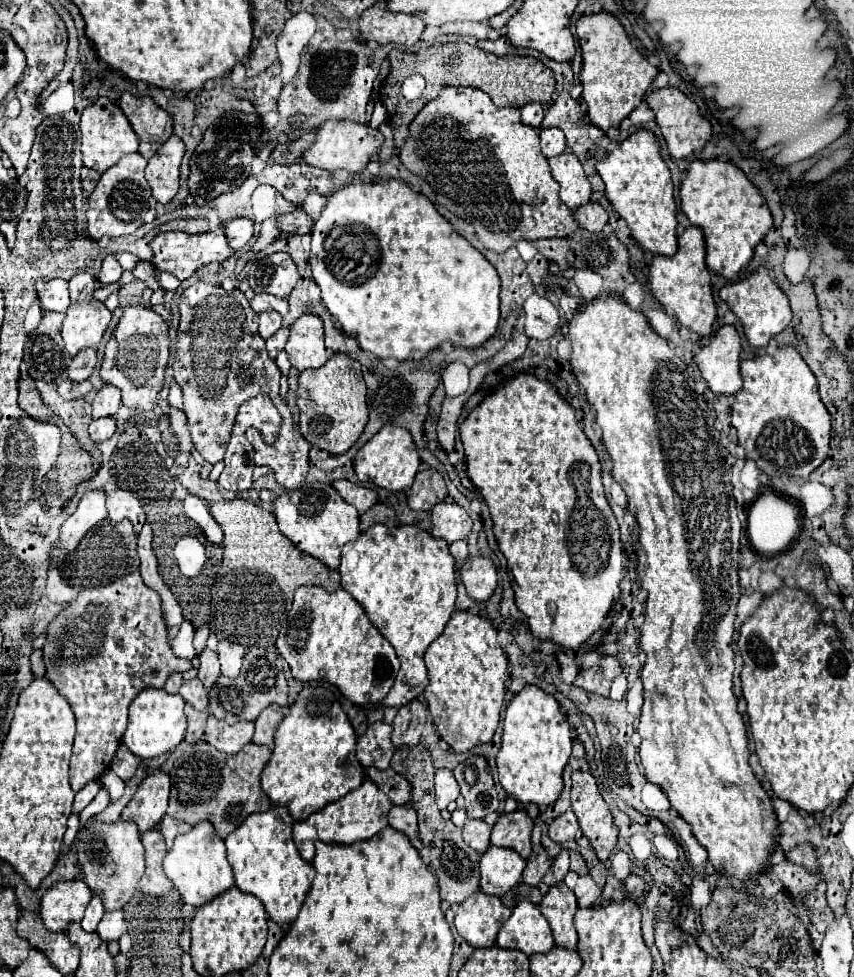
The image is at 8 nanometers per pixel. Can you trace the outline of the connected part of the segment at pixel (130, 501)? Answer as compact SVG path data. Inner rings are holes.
M117 489L117 491L107 493L107 511L109 511L109 519L113 521L129 519L133 523L135 533L139 533L141 527L145 525L145 511L139 499L129 491Z

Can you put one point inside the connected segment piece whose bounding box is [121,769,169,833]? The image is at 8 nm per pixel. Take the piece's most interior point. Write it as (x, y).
(149, 803)

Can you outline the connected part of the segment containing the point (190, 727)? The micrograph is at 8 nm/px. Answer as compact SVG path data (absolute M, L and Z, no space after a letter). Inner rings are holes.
M189 703L185 705L185 715L187 715L187 733L185 733L185 741L187 743L195 743L203 737L203 725L209 717L207 711L195 711Z

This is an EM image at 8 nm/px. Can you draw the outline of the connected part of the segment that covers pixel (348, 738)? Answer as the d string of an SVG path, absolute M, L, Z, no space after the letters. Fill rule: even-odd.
M323 685L305 687L295 699L295 703L289 707L289 713L277 725L273 755L261 773L261 787L275 805L285 805L295 821L307 819L307 815L323 809L327 803L339 801L343 795L363 783L363 767L355 757L355 743L355 729L351 727L337 697Z

